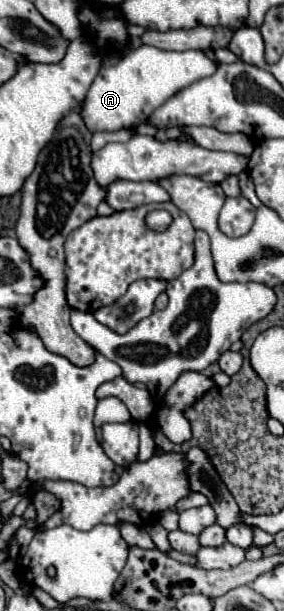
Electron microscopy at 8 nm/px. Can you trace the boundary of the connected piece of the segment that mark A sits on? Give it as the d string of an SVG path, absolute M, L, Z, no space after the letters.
M141 45L125 53L117 65L101 67L81 105L81 117L91 133L133 129L139 123L147 123L149 115L177 91L213 75L215 71L215 61L203 51L163 51L151 45Z

